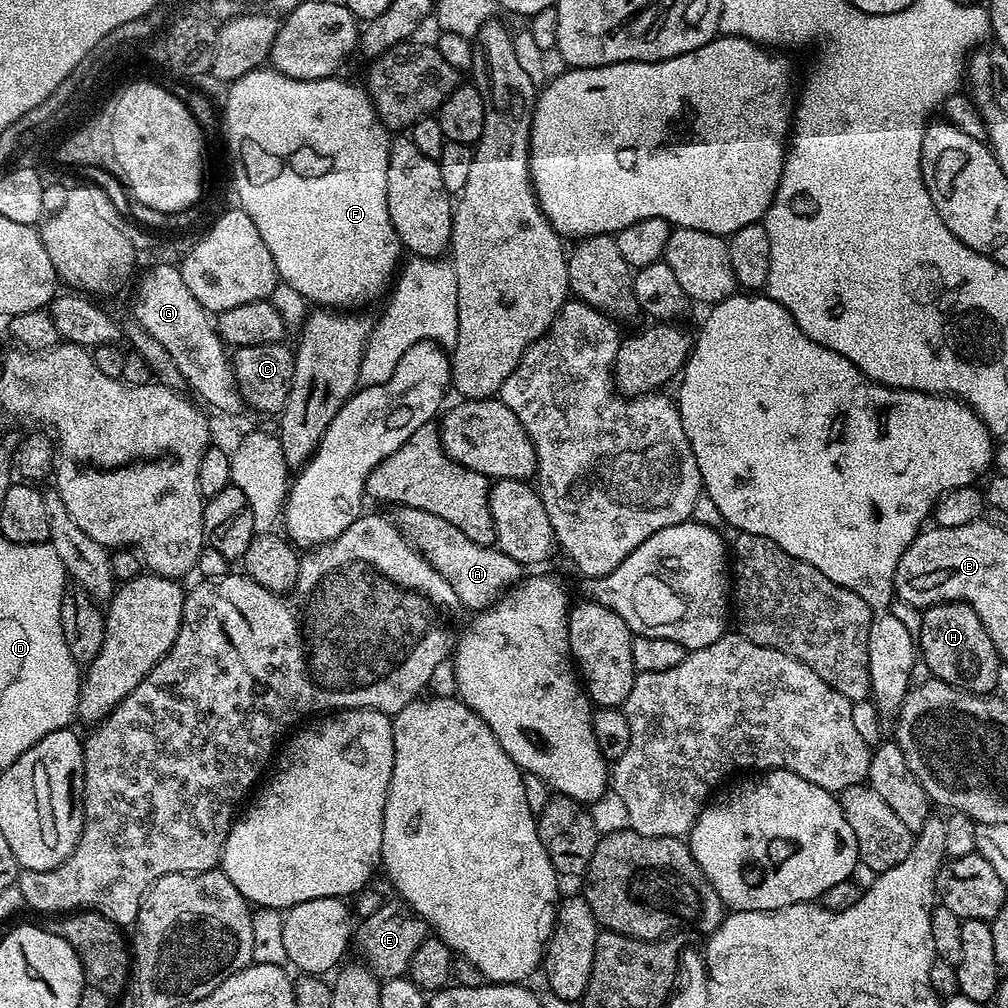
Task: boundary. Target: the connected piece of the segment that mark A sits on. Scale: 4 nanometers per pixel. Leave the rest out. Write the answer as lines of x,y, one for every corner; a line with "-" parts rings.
403,506
397,507
395,512
394,520
400,531
413,546
423,552
425,558
436,568
436,572
454,586
465,609
468,607
483,610
492,607
521,579
522,566
517,560
495,546
479,544
466,538
466,534
462,534
458,526
450,526
446,518
438,518
438,514

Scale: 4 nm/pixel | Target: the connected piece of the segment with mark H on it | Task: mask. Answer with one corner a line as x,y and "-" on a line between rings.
960,601
934,604
922,613
917,643
922,658
935,679
976,695
987,695
996,688
1002,662
992,639
970,605

